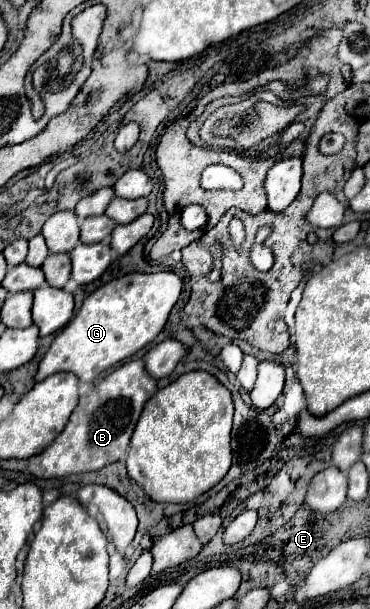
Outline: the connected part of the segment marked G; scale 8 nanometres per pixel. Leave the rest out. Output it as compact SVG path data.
M174 272L156 274L126 274L96 288L80 306L78 314L52 340L42 358L36 382L56 374L74 372L80 382L92 382L106 368L122 362L148 346L164 328L172 306L182 290L182 282Z

